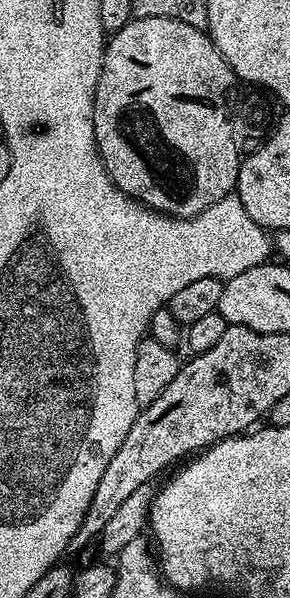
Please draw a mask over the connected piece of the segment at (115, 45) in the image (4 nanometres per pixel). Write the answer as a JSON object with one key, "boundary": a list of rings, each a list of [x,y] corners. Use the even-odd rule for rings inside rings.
{"boundary":[[[133,18],[126,24],[126,28],[111,35],[104,48],[104,63],[94,96],[94,136],[100,159],[104,161],[112,183],[135,202],[141,202],[144,206],[149,206],[160,214],[168,214],[172,218],[195,218],[198,212],[211,210],[214,204],[225,201],[235,191],[242,161],[242,150],[234,133],[234,117],[232,118],[232,93],[235,92],[236,86],[238,87],[236,73],[232,71],[230,64],[226,64],[212,39],[204,30],[194,28],[190,24],[182,24],[182,20]]]}

